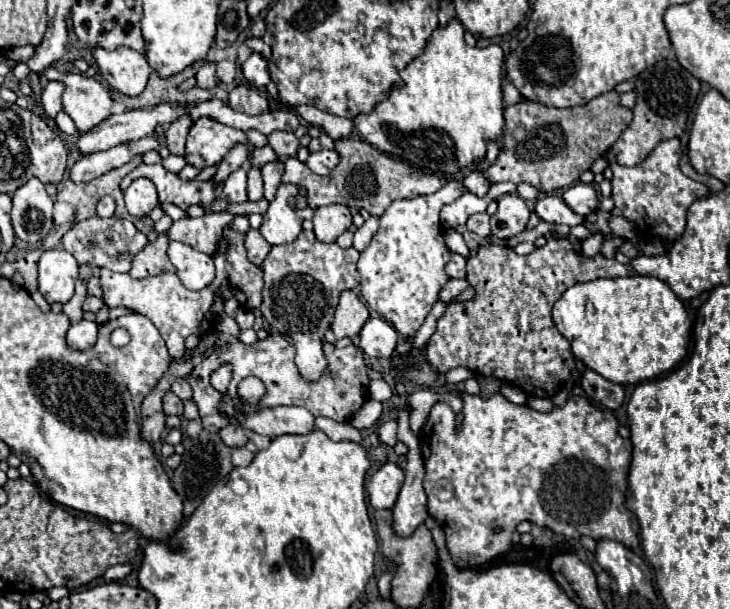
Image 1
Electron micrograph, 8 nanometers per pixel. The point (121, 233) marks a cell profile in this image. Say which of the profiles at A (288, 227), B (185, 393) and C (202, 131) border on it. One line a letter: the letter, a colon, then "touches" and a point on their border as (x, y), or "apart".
A: apart
B: apart
C: apart

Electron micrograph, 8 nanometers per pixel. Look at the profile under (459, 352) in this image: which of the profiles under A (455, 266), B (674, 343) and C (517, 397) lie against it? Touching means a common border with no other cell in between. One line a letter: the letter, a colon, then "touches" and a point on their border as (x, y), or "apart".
A: touches (465, 268)
B: touches (562, 294)
C: touches (520, 389)

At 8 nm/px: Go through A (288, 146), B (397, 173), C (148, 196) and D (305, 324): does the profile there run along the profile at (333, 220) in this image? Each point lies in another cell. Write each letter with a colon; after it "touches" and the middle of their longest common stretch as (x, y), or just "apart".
A: apart
B: touches (334, 203)
C: apart
D: touches (320, 240)

